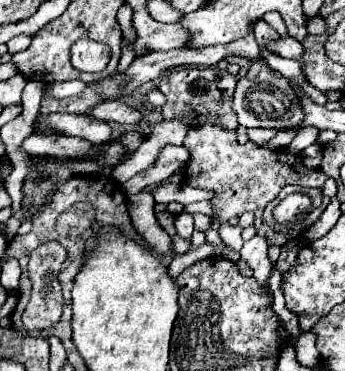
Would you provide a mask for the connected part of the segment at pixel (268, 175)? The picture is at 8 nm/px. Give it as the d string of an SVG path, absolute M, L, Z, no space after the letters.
M203 125L189 129L183 147L189 151L189 161L183 169L187 175L187 183L191 187L209 189L215 195L209 199L213 207L213 221L225 223L231 217L241 217L245 211L253 211L255 221L253 227L257 233L263 233L267 237L269 245L283 245L287 239L279 233L275 233L271 227L263 227L261 213L265 205L289 183L299 183L301 187L323 187L327 175L321 169L309 169L303 165L303 157L297 153L297 159L287 149L269 149L259 147L253 141L247 141L245 145L239 145L235 139L237 133L229 133L225 129L219 129L217 125Z

